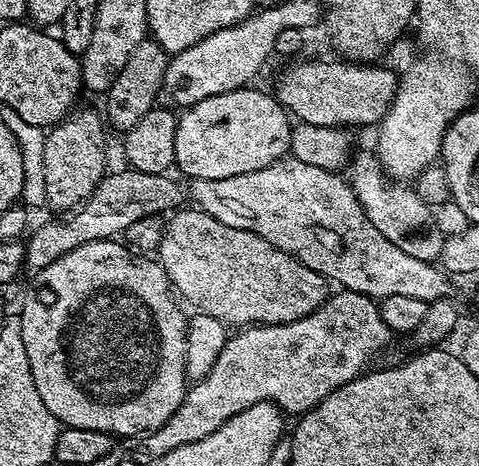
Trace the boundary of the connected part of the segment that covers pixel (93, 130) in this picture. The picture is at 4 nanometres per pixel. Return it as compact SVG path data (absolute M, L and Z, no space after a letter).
M92 109L75 111L45 133L44 142L44 192L48 208L60 214L73 211L95 192L102 177L107 175L106 132L103 117Z

